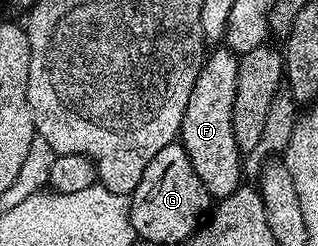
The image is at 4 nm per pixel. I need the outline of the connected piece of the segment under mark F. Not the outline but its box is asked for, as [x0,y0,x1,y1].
[180,46,244,201]

